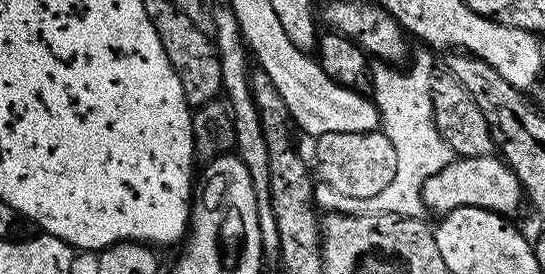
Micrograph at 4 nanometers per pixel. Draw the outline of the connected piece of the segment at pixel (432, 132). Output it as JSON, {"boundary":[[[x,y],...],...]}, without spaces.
{"boundary":[[[420,49],[424,51],[420,51],[416,56],[413,54],[411,56],[410,62],[407,64],[408,71],[400,71],[404,69],[397,69],[392,65],[380,65],[380,68],[373,70],[371,72],[372,76],[372,85],[370,88],[371,98],[374,100],[376,108],[380,111],[380,121],[382,124],[382,130],[384,135],[390,141],[390,145],[394,145],[394,157],[398,157],[398,169],[394,173],[394,181],[390,181],[390,185],[386,185],[386,189],[382,189],[382,193],[378,193],[374,197],[370,197],[366,201],[366,211],[369,215],[380,215],[383,211],[386,213],[390,213],[391,215],[401,215],[402,217],[410,217],[411,219],[424,219],[426,215],[426,208],[424,205],[424,198],[422,197],[422,189],[424,188],[424,183],[430,177],[434,177],[434,173],[438,173],[445,167],[446,164],[453,161],[454,156],[452,153],[452,146],[438,133],[438,129],[436,128],[436,122],[434,121],[434,113],[432,112],[432,76],[434,74],[434,68],[432,68],[432,55],[433,52],[428,49]]]}

